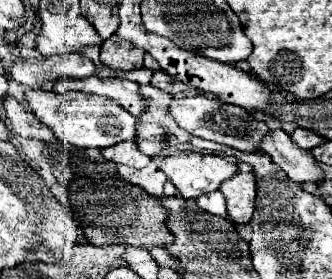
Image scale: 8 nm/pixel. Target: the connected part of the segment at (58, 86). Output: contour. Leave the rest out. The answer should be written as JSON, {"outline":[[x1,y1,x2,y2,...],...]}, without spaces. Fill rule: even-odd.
{"outline":[[97,74,77,80,77,78,61,78,55,82,53,86,59,92,69,92,69,90,79,90,79,92,87,92,87,94,99,94,99,96,107,96,117,100,123,108,127,108,127,112,131,112,133,116,141,116,145,110,145,98,139,94,139,84,131,82,131,80,121,80,121,78,109,78,109,80,101,80,97,78]]}

